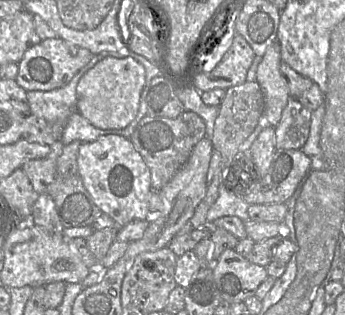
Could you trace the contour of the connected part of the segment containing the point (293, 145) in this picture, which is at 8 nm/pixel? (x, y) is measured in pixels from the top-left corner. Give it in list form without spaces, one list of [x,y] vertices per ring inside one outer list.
[[[290,98],[275,127],[275,148],[301,150],[309,136],[312,112]]]

